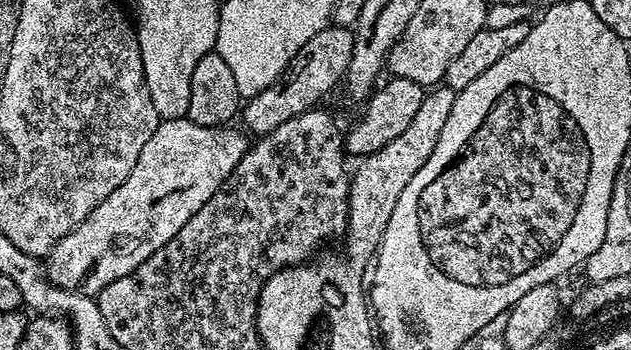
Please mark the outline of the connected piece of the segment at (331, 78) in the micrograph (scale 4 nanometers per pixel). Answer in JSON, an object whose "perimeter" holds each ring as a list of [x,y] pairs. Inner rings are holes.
{"perimeter":[[[330,26],[319,30],[315,38],[307,38],[281,77],[244,101],[239,112],[240,119],[245,119],[244,127],[260,138],[275,130],[275,126],[283,126],[283,122],[291,122],[291,118],[318,107],[321,99],[344,81],[347,66],[351,66],[352,50],[353,33],[345,26]]]}

